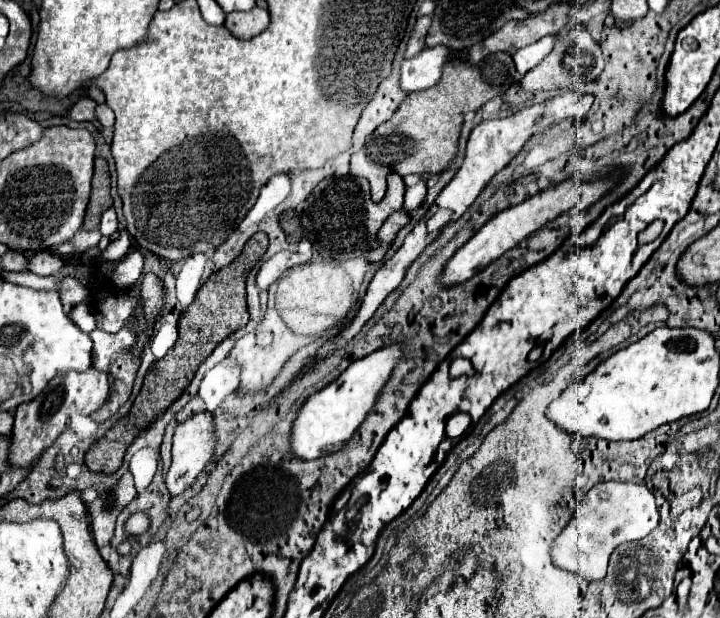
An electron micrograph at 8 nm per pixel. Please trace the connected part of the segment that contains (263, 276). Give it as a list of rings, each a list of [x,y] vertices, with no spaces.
[[[278,252],[274,254],[272,258],[268,258],[260,270],[258,270],[258,276],[256,276],[256,286],[260,290],[268,290],[268,286],[272,282],[276,282],[288,268],[292,266],[298,266],[298,264],[306,264],[310,260],[310,254],[300,254],[300,252]]]

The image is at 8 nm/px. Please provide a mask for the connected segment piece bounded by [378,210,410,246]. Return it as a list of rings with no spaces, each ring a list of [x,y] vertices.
[[[398,210],[398,212],[390,214],[390,218],[386,218],[386,222],[382,224],[382,228],[380,228],[380,232],[378,232],[378,240],[380,240],[382,244],[390,246],[390,244],[394,242],[396,234],[398,234],[408,222],[410,222],[410,218],[408,218],[408,214],[406,214],[404,210]]]

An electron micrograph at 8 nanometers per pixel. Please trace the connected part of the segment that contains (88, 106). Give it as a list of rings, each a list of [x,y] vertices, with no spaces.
[[[92,98],[78,100],[74,104],[74,108],[70,110],[70,118],[76,122],[92,122],[94,120],[94,108],[96,108],[96,102]]]

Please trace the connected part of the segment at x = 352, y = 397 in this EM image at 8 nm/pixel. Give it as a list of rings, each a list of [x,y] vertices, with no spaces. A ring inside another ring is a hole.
[[[394,342],[390,346],[384,346],[372,352],[366,358],[354,360],[350,368],[342,372],[332,384],[312,394],[304,402],[302,410],[298,412],[298,418],[290,432],[292,454],[302,460],[314,460],[314,458],[338,452],[342,446],[346,446],[346,442],[354,436],[358,426],[364,422],[364,418],[372,410],[376,398],[380,396],[382,388],[390,380],[396,364],[402,360],[404,350],[406,350],[406,342]]]

